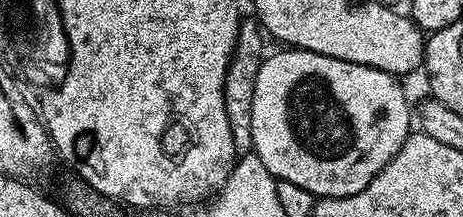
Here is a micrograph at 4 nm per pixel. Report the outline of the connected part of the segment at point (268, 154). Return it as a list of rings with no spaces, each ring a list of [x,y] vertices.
[[[285,47],[282,53],[270,52],[255,79],[255,103],[251,103],[253,152],[263,159],[271,175],[296,183],[314,198],[359,195],[409,138],[409,101],[396,76],[370,65],[347,63],[306,49]]]

